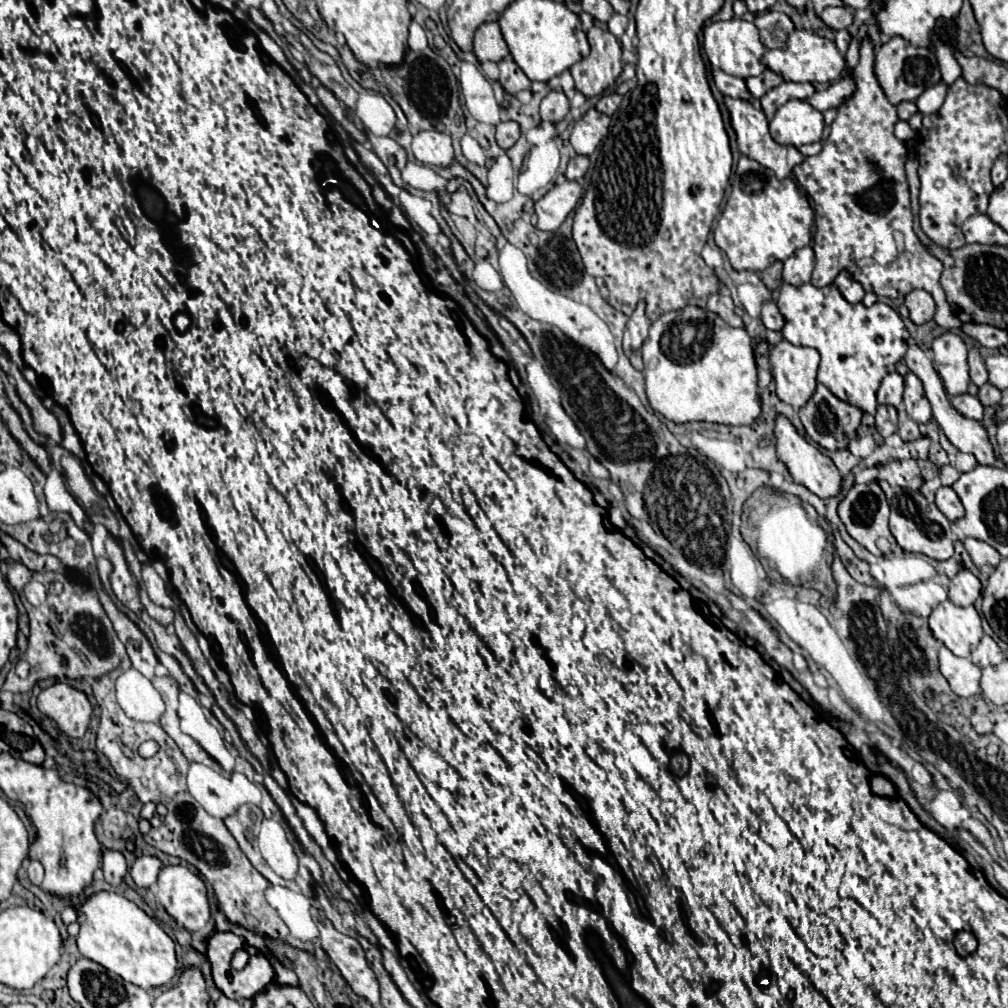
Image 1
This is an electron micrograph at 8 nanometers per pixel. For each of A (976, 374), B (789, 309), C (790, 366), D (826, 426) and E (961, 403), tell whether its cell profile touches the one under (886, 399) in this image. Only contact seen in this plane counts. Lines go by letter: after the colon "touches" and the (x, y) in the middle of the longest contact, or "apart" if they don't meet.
A: apart
B: touches (879, 386)
C: apart
D: apart
E: apart

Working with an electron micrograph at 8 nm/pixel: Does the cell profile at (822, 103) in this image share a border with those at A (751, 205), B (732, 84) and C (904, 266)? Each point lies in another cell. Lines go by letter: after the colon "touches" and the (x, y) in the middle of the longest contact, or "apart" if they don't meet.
A: apart
B: apart
C: touches (852, 93)

